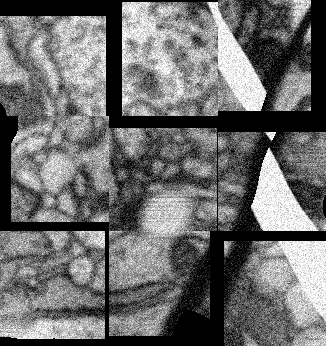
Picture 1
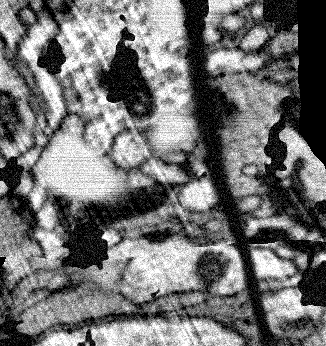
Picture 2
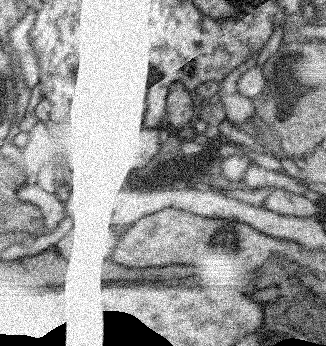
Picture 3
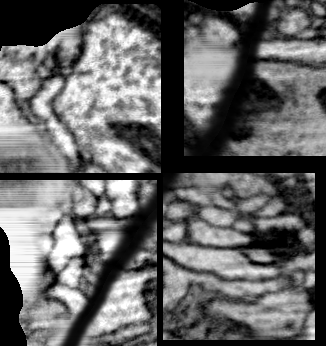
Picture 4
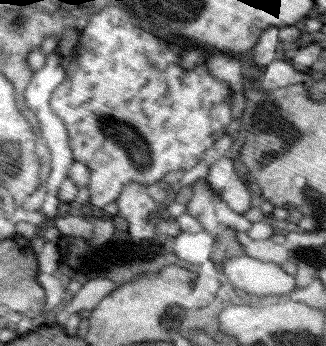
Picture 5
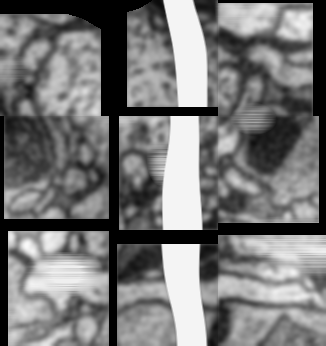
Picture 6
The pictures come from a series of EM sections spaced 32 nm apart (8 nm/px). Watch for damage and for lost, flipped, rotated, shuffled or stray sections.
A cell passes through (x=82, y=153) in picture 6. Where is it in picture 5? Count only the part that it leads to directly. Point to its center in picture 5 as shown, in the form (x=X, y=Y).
(x=80, y=175)

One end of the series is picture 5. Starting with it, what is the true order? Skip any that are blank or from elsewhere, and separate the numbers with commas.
5, 2, 4, 3, 1, 6

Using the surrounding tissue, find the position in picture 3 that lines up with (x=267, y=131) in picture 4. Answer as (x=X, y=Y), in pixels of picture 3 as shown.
(x=304, y=114)

